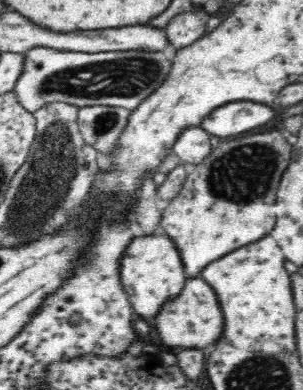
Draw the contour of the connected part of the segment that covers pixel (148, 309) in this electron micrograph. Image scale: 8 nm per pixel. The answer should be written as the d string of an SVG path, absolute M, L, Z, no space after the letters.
M166 233L135 237L123 250L121 258L123 260L119 262L120 279L133 310L137 312L136 316L141 316L143 319L153 318L163 302L175 298L183 290L187 274L179 258L178 247L175 242L171 242Z

